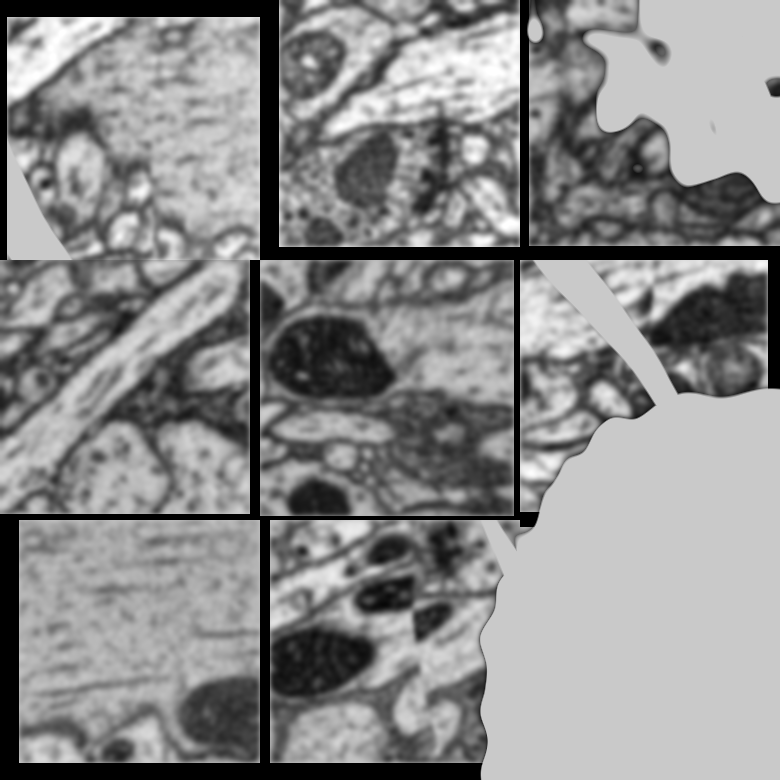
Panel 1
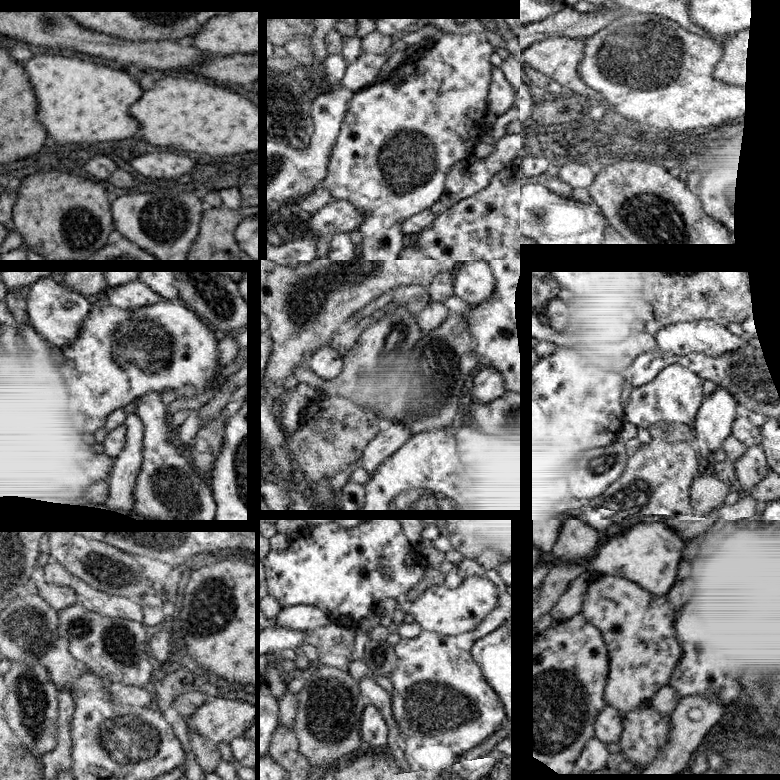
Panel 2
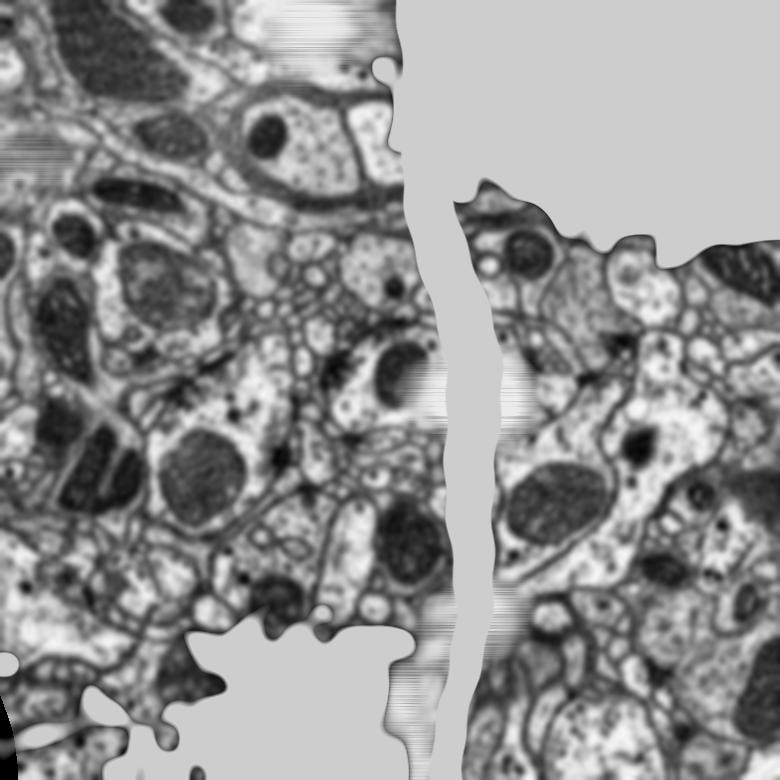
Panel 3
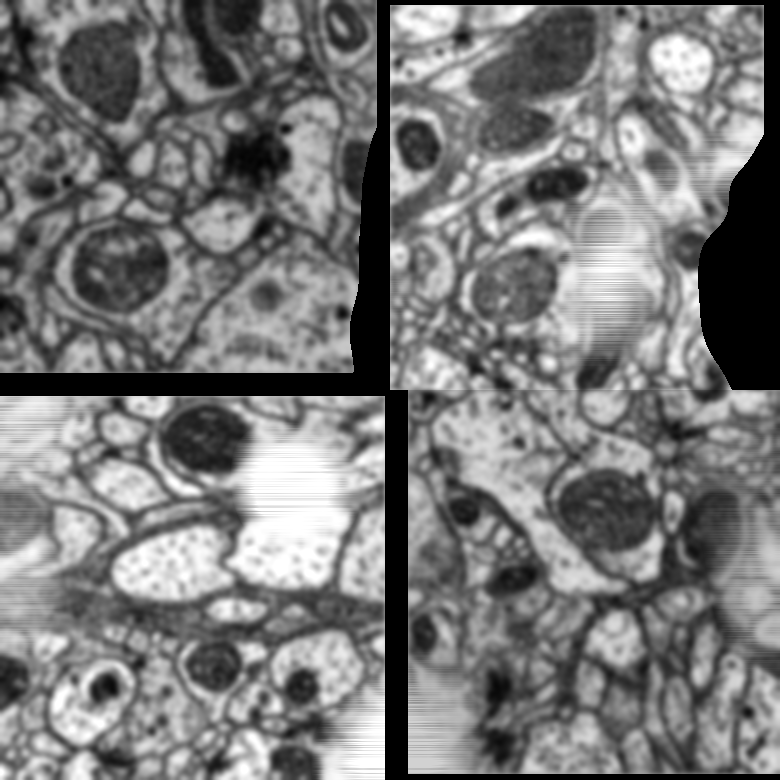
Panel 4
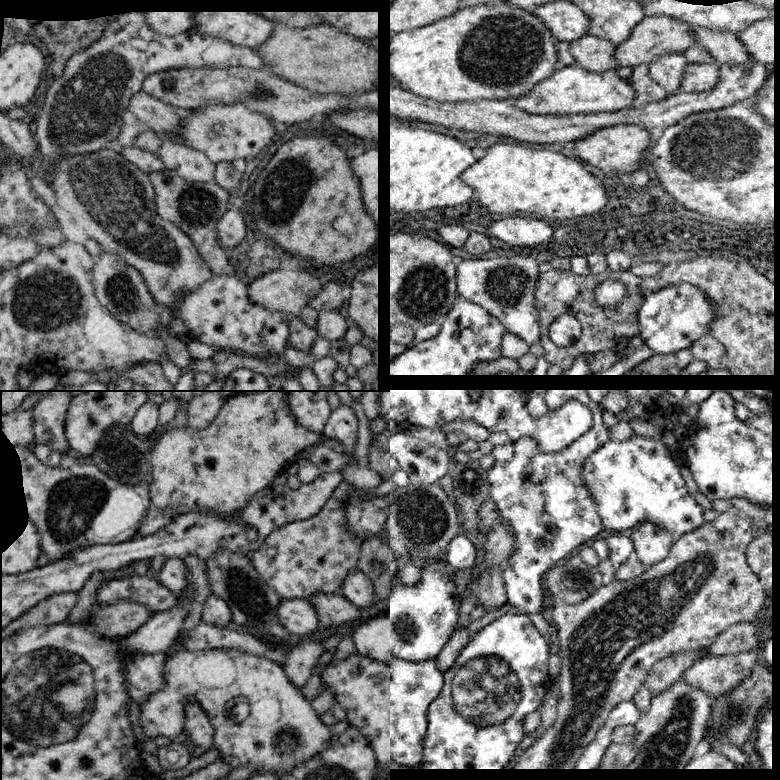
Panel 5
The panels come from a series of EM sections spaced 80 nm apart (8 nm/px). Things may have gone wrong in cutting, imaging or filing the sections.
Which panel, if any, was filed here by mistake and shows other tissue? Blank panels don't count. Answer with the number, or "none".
1

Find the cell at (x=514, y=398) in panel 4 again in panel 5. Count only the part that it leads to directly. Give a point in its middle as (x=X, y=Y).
(x=636, y=481)

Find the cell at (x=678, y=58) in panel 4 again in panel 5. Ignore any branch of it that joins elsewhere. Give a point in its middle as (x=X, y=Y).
(x=8, y=81)

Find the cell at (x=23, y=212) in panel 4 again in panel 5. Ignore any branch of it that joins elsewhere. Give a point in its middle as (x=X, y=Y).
(x=314, y=556)

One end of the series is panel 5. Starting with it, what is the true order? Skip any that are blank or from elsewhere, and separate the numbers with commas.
5, 2, 4, 3

